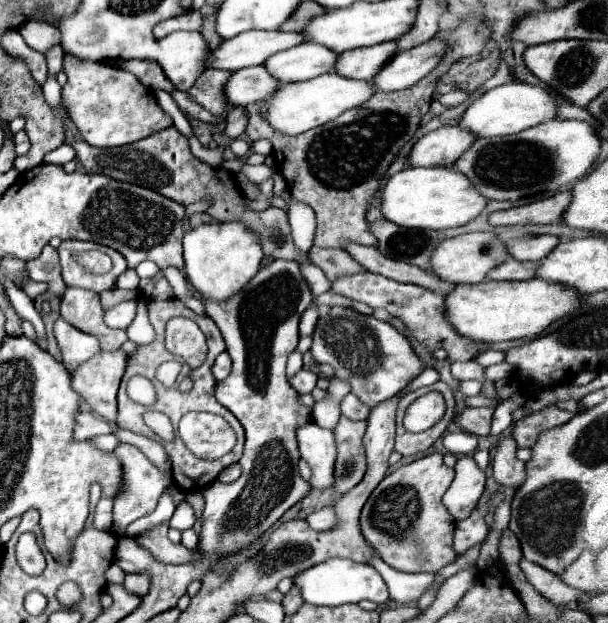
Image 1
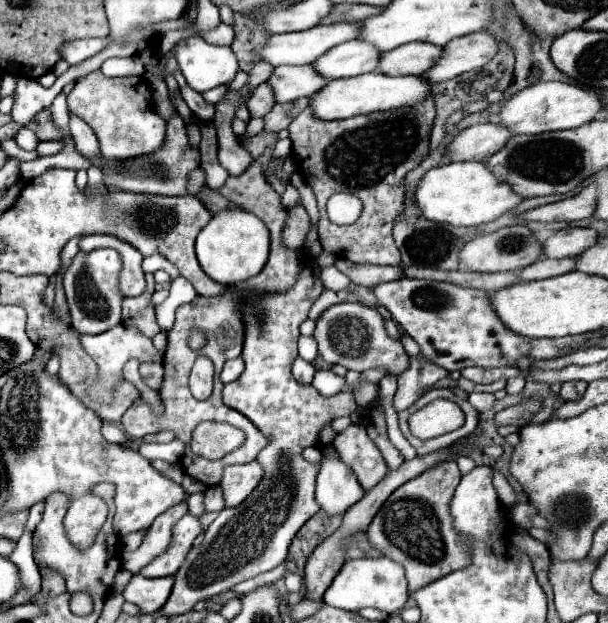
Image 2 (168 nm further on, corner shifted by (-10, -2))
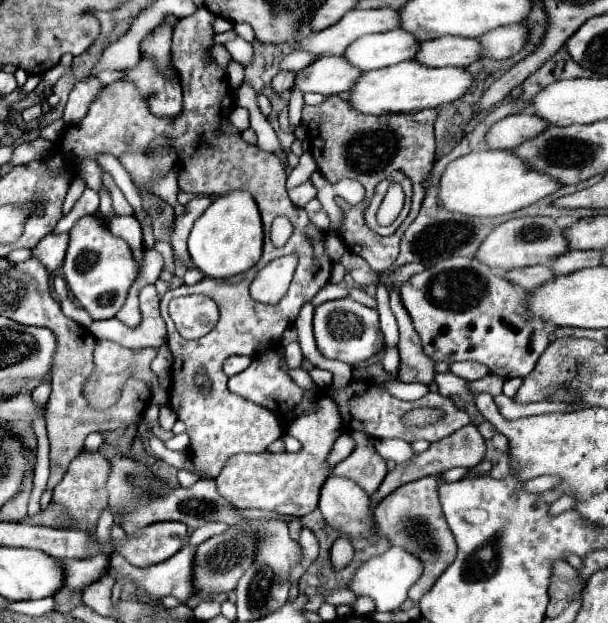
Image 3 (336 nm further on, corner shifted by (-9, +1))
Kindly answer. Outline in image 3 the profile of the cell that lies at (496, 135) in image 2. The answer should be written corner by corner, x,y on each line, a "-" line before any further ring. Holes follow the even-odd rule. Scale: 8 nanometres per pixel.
519,113
509,115
497,121
487,133
487,147
489,149
515,149
521,143
537,137
541,131
547,129
547,121
533,113

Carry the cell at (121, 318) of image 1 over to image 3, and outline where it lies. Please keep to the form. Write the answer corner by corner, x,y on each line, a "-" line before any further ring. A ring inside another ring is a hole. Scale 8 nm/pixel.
99,339
97,345
95,345
95,373
91,375
87,387
85,387
85,393
89,397
89,403
97,409
105,409
105,407
111,407
117,399
119,399
119,393
121,393
121,387
123,383
129,379
129,377
137,377
137,379
143,379
145,383
149,383
151,387
151,393
153,393
153,403
157,403
159,399
165,399
167,393
163,393
159,387
157,387
157,377
155,373
151,371
151,361
153,361
153,355
157,353
157,349
127,349
127,347
121,347
113,341
105,341
105,339

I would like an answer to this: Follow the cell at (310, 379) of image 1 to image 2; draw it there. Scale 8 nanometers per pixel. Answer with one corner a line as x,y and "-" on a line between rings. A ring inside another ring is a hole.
296,358
294,364
292,364
292,374
294,374
294,378
296,378
300,384
312,384
314,374
316,374
316,368
314,368
310,362
306,362
306,360
302,360
302,358

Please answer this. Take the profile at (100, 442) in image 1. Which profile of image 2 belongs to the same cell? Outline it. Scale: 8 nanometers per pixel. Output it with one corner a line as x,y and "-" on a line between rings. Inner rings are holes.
172,440
168,444
138,444
138,452
144,458
162,458
166,462
178,462
184,454
184,442

